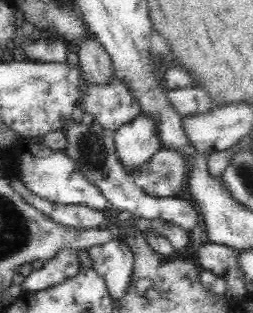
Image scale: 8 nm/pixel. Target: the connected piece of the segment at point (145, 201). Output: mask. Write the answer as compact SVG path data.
M71 116L65 118L65 122L61 122L60 129L62 129L67 142L67 146L61 151L65 152L69 159L73 159L73 163L77 164L77 168L81 170L81 175L85 176L89 183L100 188L110 208L116 212L127 210L134 217L147 219L150 222L153 219L161 219L179 226L187 233L190 233L199 224L199 211L193 207L192 201L185 195L156 198L145 194L145 191L133 182L130 174L123 169L123 165L119 163L117 158L114 145L115 131L103 128L95 120L89 124L74 122Z

